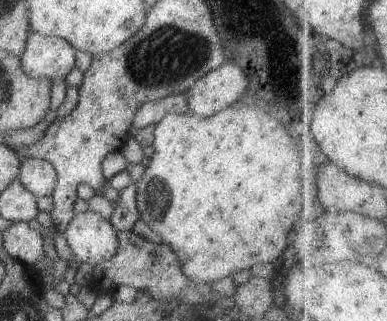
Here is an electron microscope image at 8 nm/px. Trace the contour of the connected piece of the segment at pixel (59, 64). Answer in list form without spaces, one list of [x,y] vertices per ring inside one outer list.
[[[31,30],[23,54],[21,68],[31,78],[64,78],[76,66],[76,48],[59,37]]]

